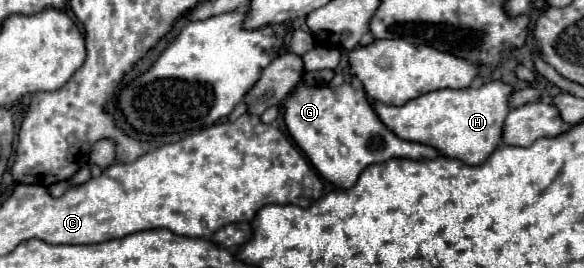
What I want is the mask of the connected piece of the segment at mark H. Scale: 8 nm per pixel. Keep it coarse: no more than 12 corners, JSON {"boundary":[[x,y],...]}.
{"boundary":[[512,86],[372,102],[398,138],[482,164],[498,146]]}

